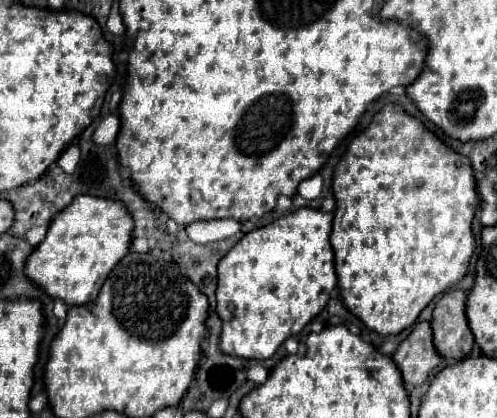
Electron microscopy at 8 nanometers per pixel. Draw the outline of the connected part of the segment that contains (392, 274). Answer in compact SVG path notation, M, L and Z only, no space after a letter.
M385 105L369 123L369 127L365 127L357 137L353 137L353 141L349 143L343 159L335 165L333 171L333 195L335 195L335 211L333 211L333 231L331 231L331 245L335 251L335 271L337 271L337 285L339 285L339 293L343 299L343 305L349 309L349 313L353 313L355 317L359 317L365 327L369 327L371 331L387 337L387 335L397 335L403 329L411 327L419 313L445 289L449 289L451 285L455 285L459 279L465 277L467 269L469 269L469 261L471 255L475 251L475 239L473 239L473 229L471 229L471 221L475 217L475 211L479 209L479 197L475 195L475 179L471 173L471 161L459 153L455 153L453 149L449 149L441 139L437 139L431 131L427 131L423 127L423 123L411 115L407 115L399 105Z

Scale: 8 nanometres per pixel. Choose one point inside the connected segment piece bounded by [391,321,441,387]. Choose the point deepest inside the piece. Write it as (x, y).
(415, 357)

